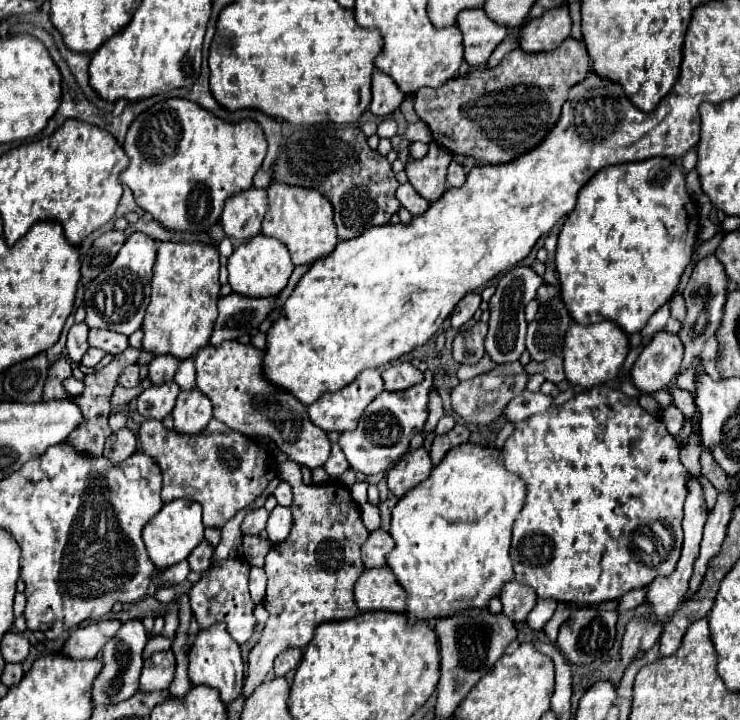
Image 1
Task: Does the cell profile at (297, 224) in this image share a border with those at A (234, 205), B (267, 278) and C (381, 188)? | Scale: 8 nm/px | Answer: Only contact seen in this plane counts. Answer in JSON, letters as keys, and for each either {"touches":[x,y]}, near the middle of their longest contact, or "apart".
{"A":{"touches":[266,211]},"B":{"touches":[282,243]},"C":{"touches":[318,191]}}

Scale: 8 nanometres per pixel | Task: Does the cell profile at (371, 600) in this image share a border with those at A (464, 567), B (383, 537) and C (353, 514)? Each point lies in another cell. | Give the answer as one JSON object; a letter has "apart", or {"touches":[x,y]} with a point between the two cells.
{"A":{"touches":[400,585]},"B":{"touches":[375,567]},"C":{"touches":[353,590]}}

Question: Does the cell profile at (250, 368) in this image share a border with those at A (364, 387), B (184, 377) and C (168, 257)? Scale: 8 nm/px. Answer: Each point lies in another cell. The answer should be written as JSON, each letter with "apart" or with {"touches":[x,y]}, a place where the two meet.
{"A":{"touches":[314,423]},"B":{"touches":[195,370]},"C":{"touches":[200,348]}}

